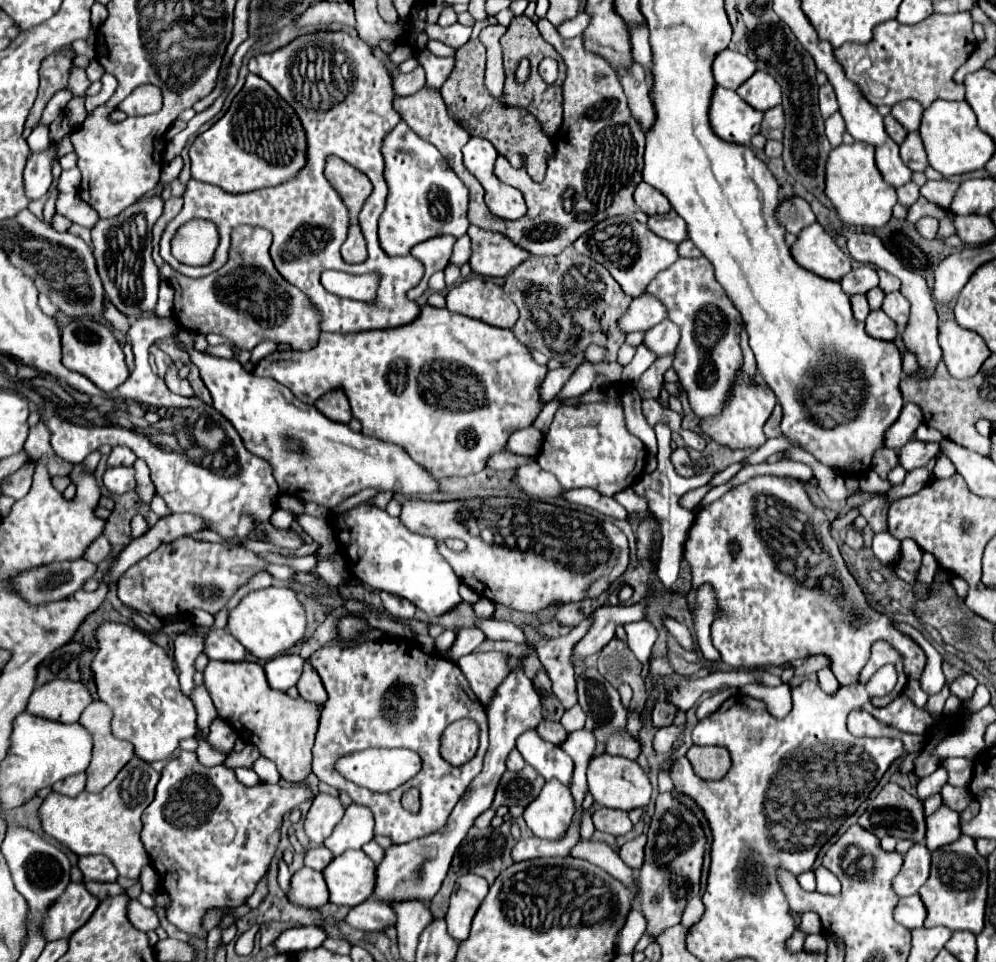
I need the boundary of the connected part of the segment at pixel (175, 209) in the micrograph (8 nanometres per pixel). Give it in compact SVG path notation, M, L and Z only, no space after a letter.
M169 198L169 200L165 200L163 214L157 220L157 224L153 226L153 246L155 246L155 254L157 254L157 246L159 246L159 238L163 234L163 228L181 212L181 208L183 208L183 200L181 198Z

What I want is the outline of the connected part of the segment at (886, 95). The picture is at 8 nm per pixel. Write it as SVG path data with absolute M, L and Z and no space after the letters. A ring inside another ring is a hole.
M961 12L961 14L931 14L927 20L919 22L919 24L899 24L897 20L889 20L885 24L879 24L875 28L875 36L869 44L843 44L841 48L835 50L835 58L843 64L845 74L849 80L857 82L861 86L861 90L865 92L865 98L875 104L875 106L895 106L897 102L903 100L917 100L923 108L929 108L929 104L933 104L937 98L945 98L945 100L965 100L965 86L957 84L953 80L955 70L967 62L967 58L973 54L977 40L973 36L973 20L969 12ZM869 56L871 60L871 68L865 72L867 78L859 78L855 76L853 68L855 64L863 58Z

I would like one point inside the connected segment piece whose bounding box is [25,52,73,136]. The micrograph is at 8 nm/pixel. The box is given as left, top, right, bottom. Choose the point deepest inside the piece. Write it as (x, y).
(55, 71)

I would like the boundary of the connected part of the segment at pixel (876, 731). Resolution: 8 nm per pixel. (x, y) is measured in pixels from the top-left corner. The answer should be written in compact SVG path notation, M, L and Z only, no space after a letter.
M853 710L847 718L847 728L853 736L869 736L869 738L879 738L879 736L887 736L887 738L895 738L895 728L889 728L881 722L875 722L875 718L865 712L865 710Z

